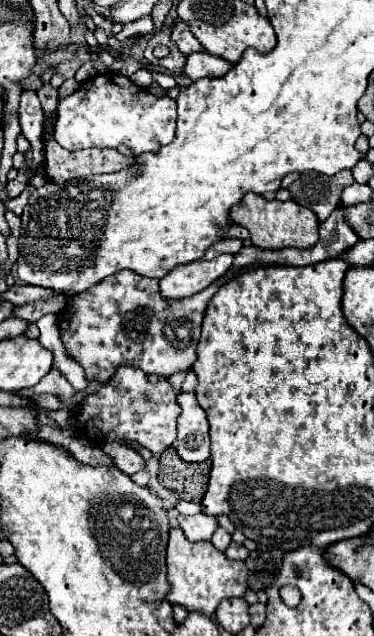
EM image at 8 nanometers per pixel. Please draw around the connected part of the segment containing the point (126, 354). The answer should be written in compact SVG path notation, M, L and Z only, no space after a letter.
M120 271L102 279L102 283L74 295L58 313L60 337L66 353L82 365L88 381L108 383L120 365L138 367L146 375L172 377L180 371L190 371L196 361L196 345L200 339L200 323L206 303L216 289L234 277L228 271L214 287L200 291L194 299L166 303L158 291L158 279L146 279L134 271Z

